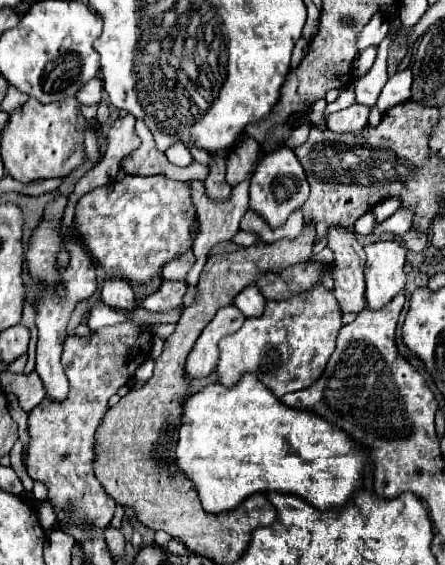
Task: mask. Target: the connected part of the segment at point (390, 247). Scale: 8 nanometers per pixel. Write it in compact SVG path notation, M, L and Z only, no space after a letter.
M379 240L365 246L367 306L383 308L399 290L405 290L405 246L399 240Z

